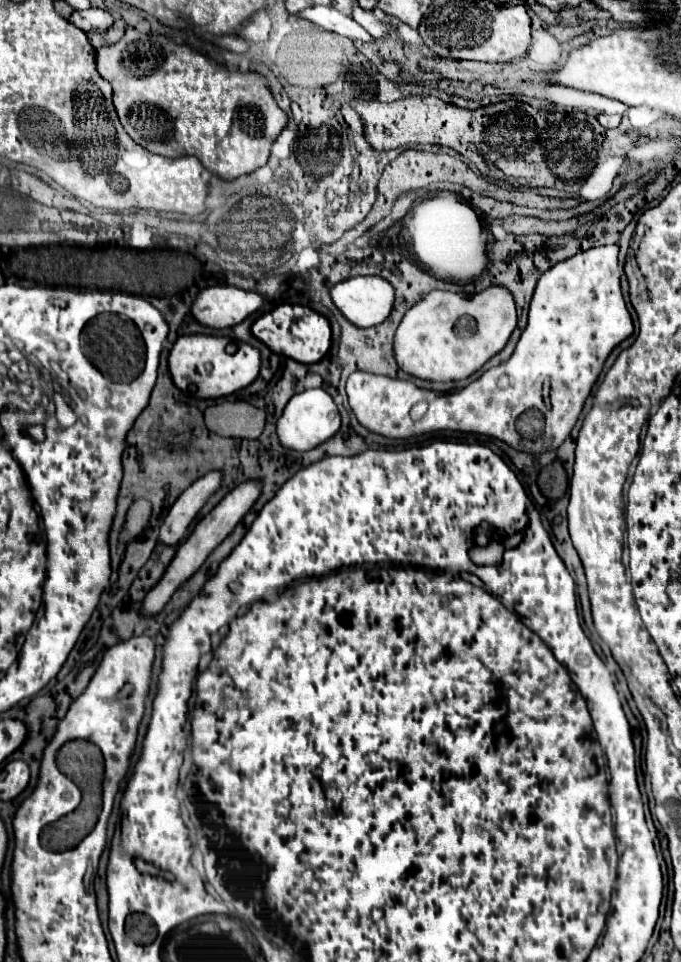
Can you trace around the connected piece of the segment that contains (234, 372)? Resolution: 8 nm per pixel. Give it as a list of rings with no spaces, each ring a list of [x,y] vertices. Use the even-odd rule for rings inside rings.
[[[193,334],[193,336],[177,338],[177,342],[169,352],[169,374],[175,386],[185,392],[189,384],[195,384],[197,386],[195,398],[201,398],[201,400],[229,396],[241,388],[247,388],[259,374],[261,356],[253,346],[247,346],[247,344],[239,344],[235,354],[227,354],[225,352],[227,344],[229,344],[229,338],[223,338],[223,336]]]

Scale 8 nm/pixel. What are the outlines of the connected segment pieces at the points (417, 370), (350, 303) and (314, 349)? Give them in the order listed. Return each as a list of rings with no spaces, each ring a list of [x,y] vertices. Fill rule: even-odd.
[[[491,286],[473,296],[433,290],[405,312],[393,342],[395,360],[405,374],[421,380],[465,380],[503,350],[515,324],[515,302],[503,286]]]
[[[355,276],[331,288],[331,300],[357,328],[381,324],[393,310],[393,288],[379,276]]]
[[[279,304],[273,310],[261,314],[253,326],[251,334],[261,340],[271,352],[283,354],[287,358],[293,358],[301,364],[313,364],[319,362],[327,350],[331,348],[331,326],[325,316],[311,310],[309,306],[299,304]]]

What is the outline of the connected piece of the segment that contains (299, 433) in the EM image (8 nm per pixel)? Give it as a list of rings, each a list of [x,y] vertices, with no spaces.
[[[317,388],[317,390],[305,390],[301,394],[295,394],[287,402],[281,418],[277,420],[277,436],[279,436],[281,446],[289,450],[305,452],[329,440],[339,430],[339,426],[341,426],[341,416],[333,398],[325,390]]]

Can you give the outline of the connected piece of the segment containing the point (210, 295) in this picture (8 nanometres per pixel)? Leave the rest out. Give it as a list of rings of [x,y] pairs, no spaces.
[[[211,286],[195,296],[191,314],[201,326],[219,330],[243,322],[261,304],[263,296],[257,292],[245,292],[233,286]]]

